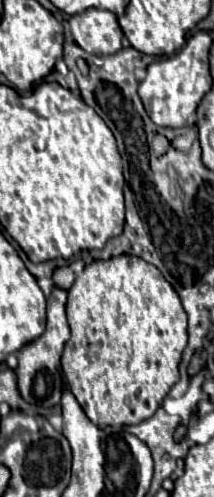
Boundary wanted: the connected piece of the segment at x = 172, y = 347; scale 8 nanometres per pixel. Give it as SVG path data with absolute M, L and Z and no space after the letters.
M123 254L107 262L95 260L85 266L67 292L67 322L71 338L65 344L61 368L69 390L89 420L103 428L133 426L153 416L171 386L179 380L179 362L187 346L187 314L163 274L139 256Z

